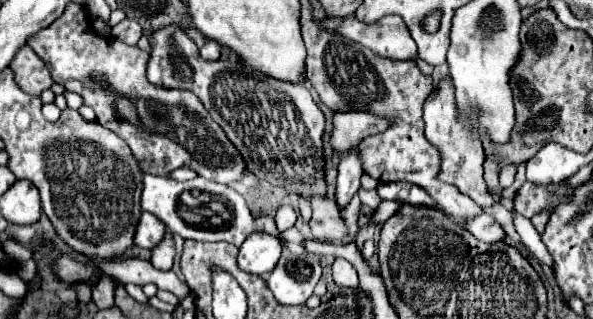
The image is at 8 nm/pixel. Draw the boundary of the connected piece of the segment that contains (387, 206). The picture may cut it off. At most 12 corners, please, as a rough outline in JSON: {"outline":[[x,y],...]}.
{"outline":[[383,200],[368,225],[382,226],[402,203]]}

